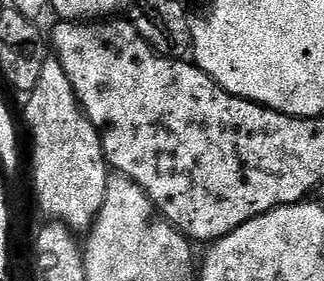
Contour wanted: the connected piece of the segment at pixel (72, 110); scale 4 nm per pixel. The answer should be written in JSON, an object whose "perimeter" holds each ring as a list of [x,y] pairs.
{"perimeter":[[[57,57],[47,58],[40,84],[29,91],[27,98],[30,99],[26,102],[25,125],[35,132],[37,139],[38,191],[42,205],[50,211],[54,221],[61,222],[69,230],[89,231],[102,211],[112,177],[98,129],[83,110],[68,80],[68,72],[64,72]]]}

